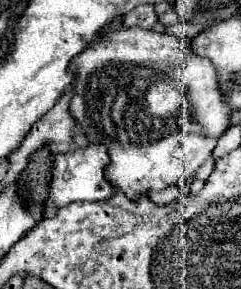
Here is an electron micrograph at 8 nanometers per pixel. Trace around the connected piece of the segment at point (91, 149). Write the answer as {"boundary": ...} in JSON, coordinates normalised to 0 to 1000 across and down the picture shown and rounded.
{"boundary":[[[373,498],[365,512],[324,512],[290,533],[232,533],[224,540],[224,616],[207,637],[207,678],[191,713],[274,713],[290,699],[357,692],[357,699],[415,699],[490,664],[490,651],[440,616],[432,581],[448,574],[448,519],[423,498]]]}

